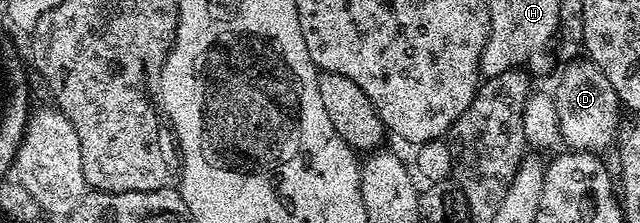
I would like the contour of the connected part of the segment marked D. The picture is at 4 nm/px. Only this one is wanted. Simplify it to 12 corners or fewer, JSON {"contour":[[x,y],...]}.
{"contour":[[589,58],[552,95],[561,139],[603,154],[619,130],[619,96]]}

